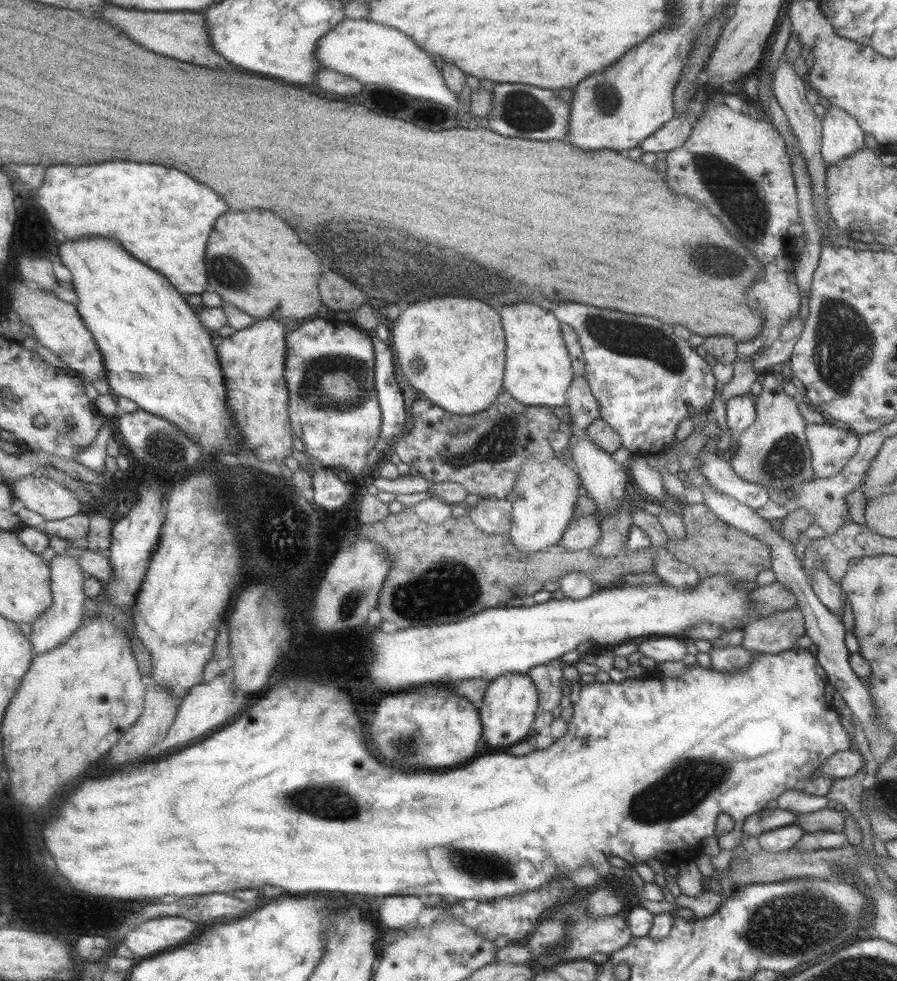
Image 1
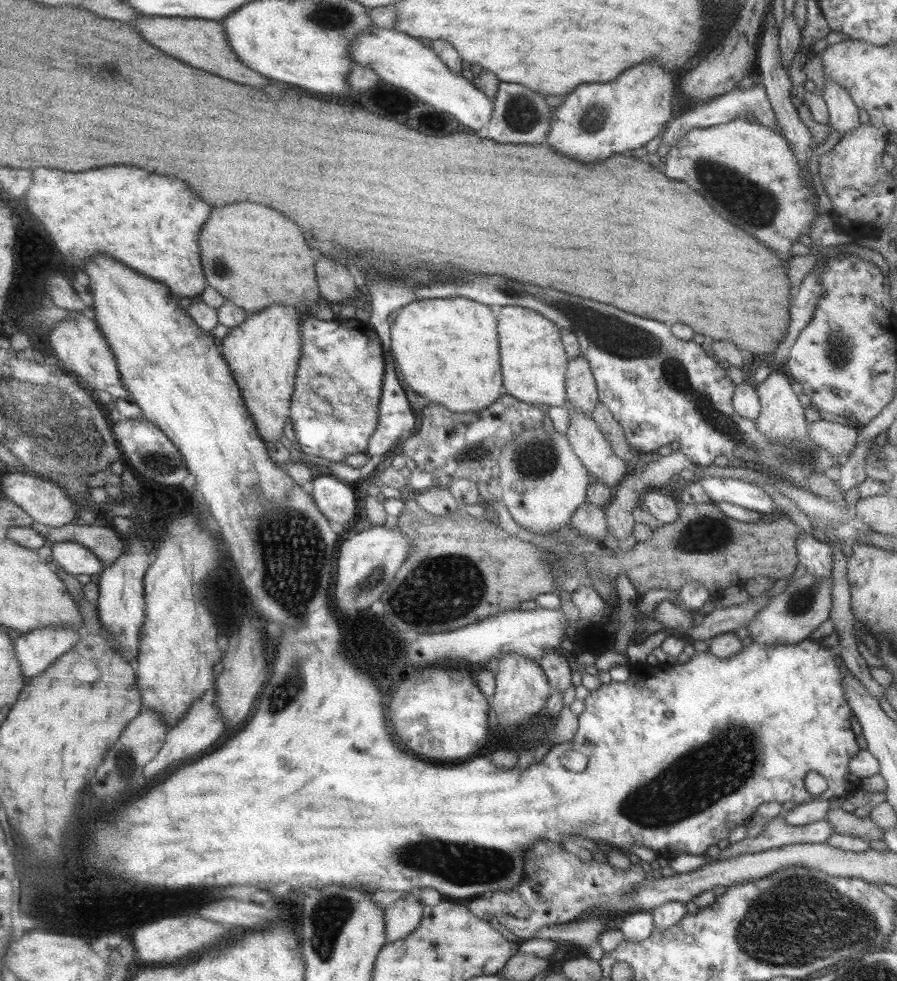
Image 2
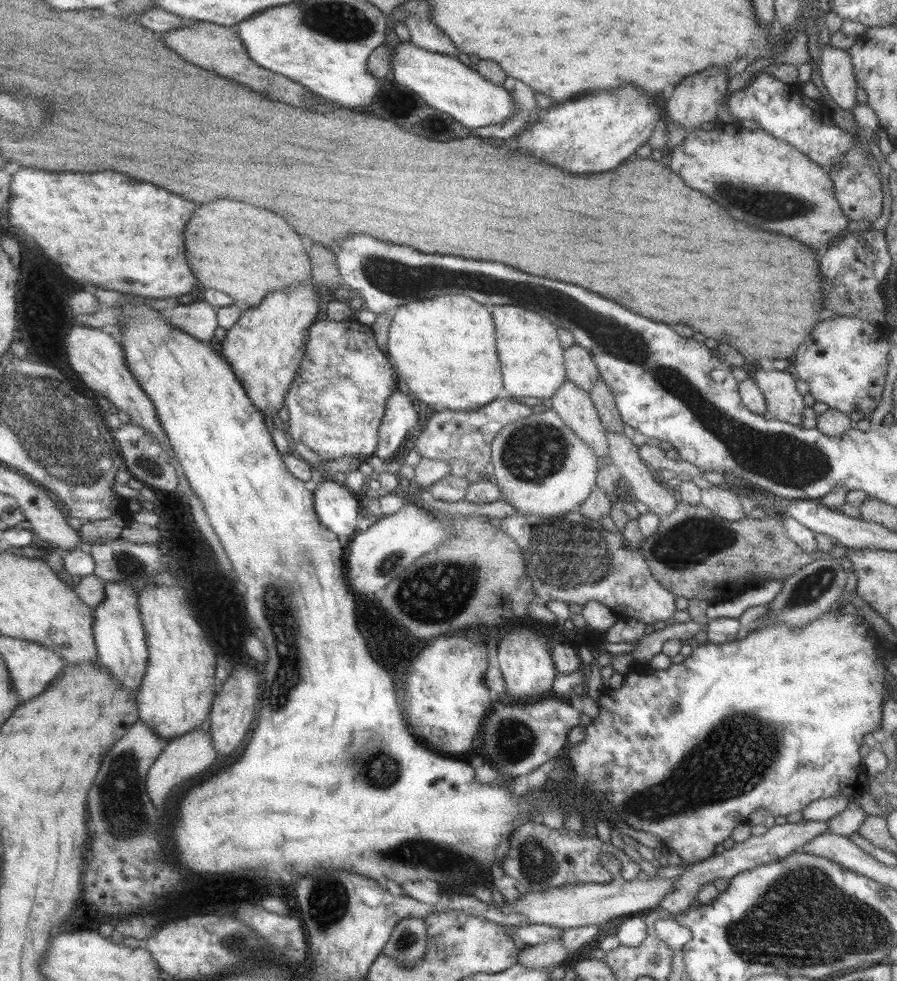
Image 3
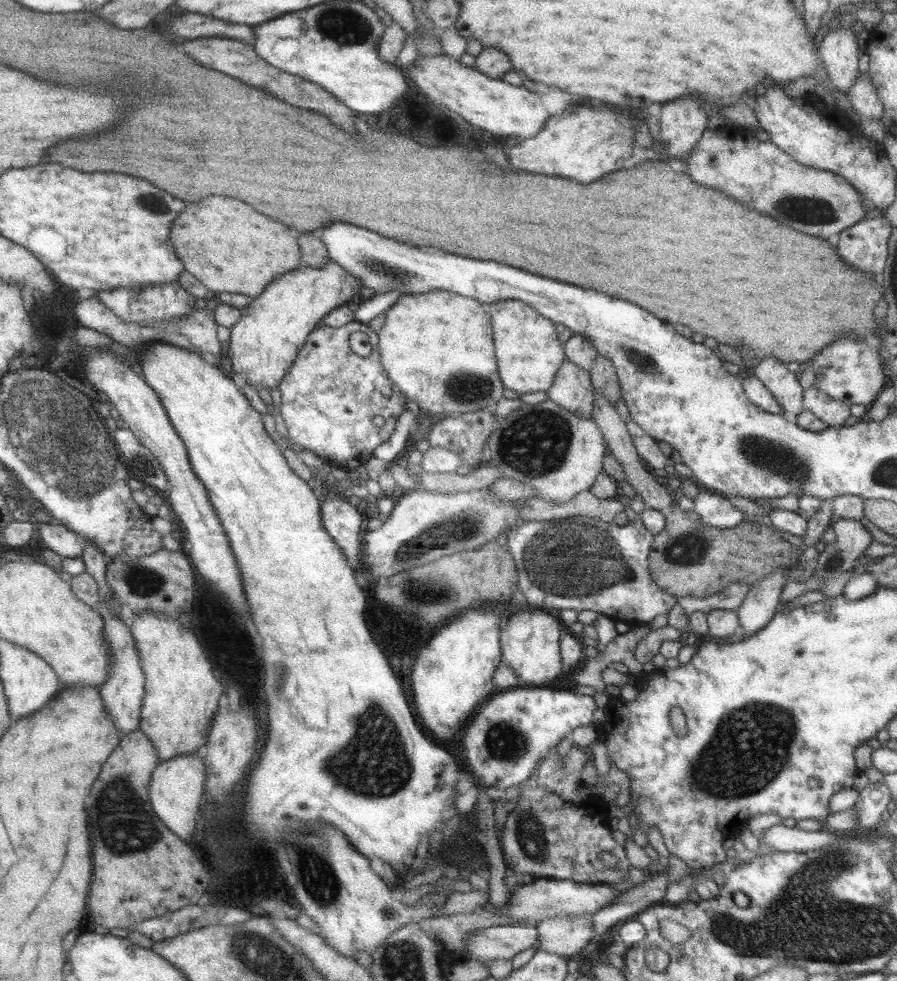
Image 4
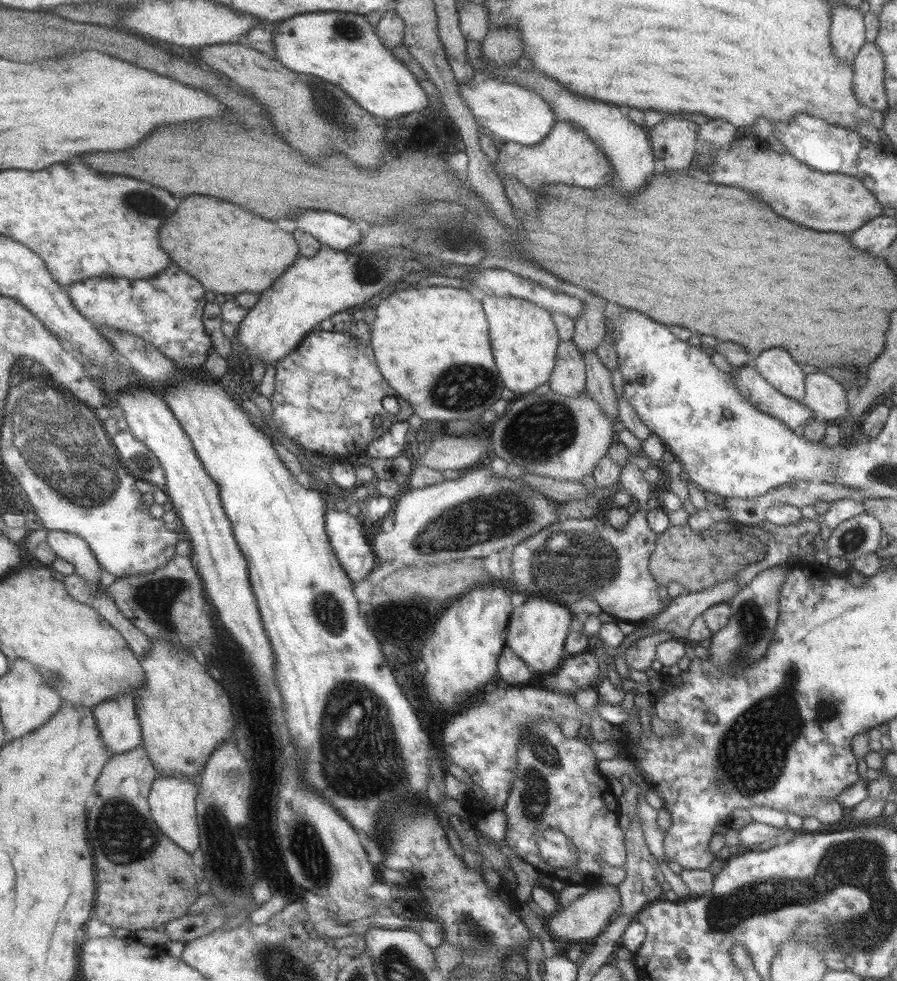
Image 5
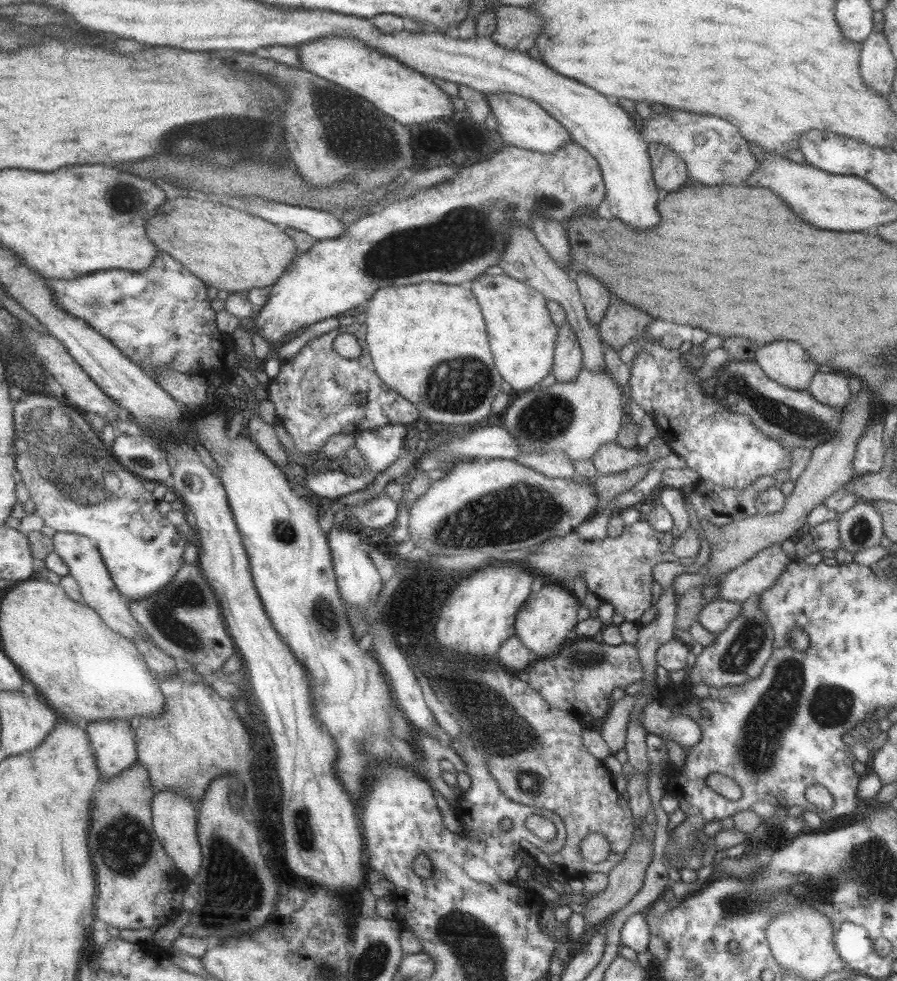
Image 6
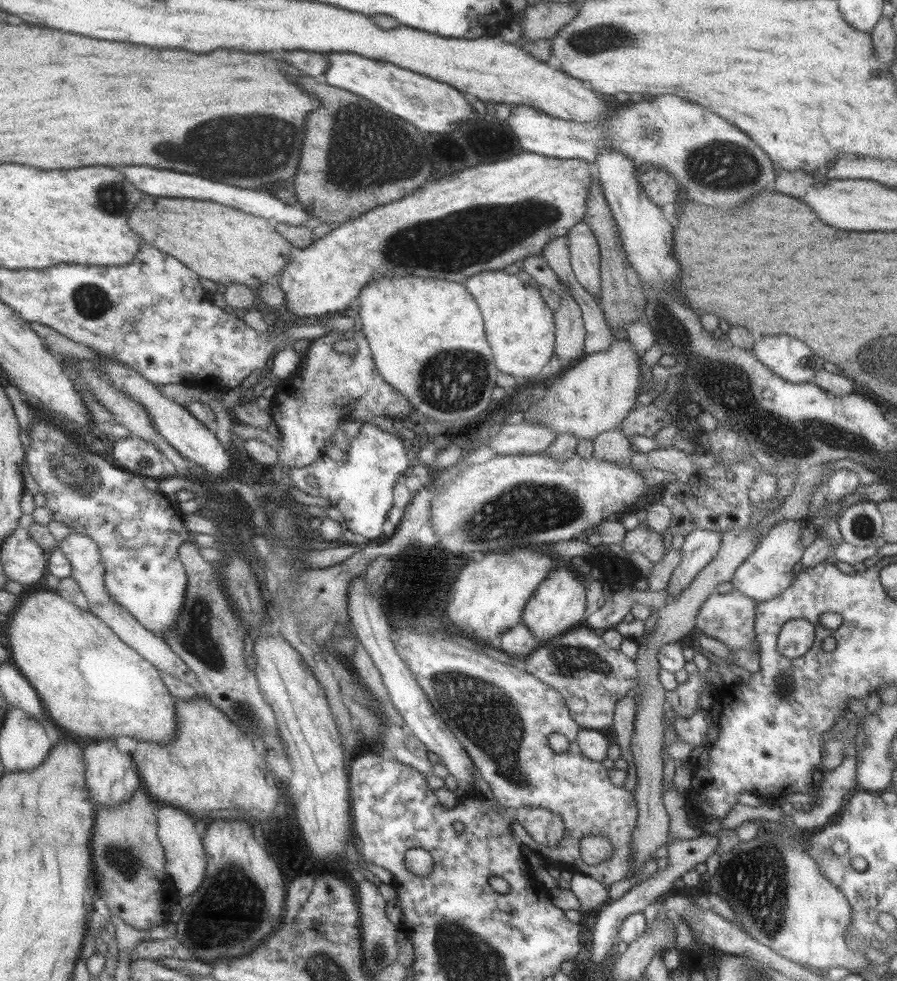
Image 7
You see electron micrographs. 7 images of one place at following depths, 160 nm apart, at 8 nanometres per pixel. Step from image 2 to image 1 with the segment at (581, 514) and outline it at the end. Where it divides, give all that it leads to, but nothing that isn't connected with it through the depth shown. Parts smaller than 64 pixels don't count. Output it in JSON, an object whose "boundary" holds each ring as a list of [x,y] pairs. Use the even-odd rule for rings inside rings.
{"boundary":[[[596,515],[572,518],[562,532],[558,545],[571,552],[592,547],[600,535],[598,524],[599,518]]]}

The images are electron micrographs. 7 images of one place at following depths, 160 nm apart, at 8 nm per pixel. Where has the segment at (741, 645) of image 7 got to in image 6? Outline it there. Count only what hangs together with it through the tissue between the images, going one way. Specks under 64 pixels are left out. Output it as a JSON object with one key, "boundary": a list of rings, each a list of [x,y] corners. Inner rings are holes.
{"boundary":[[[713,598],[698,612],[697,621],[706,631],[716,635],[728,627],[739,609],[740,603],[738,602]]]}

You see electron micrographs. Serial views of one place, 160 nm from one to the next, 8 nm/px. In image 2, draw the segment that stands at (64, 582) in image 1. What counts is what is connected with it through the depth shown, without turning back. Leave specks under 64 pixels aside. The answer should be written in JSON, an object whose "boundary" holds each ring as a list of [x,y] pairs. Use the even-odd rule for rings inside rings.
{"boundary":[[[49,625],[36,628],[15,640],[18,659],[24,668],[25,684],[71,651],[80,641],[79,638],[79,631],[73,627]]]}

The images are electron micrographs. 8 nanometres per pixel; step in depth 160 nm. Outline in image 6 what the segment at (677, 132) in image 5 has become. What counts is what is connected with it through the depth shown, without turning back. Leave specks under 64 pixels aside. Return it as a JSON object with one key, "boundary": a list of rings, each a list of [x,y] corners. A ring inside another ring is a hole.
{"boundary":[[[653,141],[648,145],[652,175],[661,193],[673,192],[689,182],[686,164],[668,146]]]}

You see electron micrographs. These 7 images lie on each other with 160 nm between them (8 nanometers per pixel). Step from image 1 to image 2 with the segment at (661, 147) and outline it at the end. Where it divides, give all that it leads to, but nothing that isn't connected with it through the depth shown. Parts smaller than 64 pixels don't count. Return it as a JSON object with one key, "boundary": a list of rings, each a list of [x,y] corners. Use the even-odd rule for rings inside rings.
{"boundary":[[[755,79],[755,84],[749,89],[733,89],[708,101],[696,104],[693,108],[679,114],[678,117],[674,117],[673,122],[669,122],[667,129],[661,133],[660,144],[673,146],[681,140],[681,136],[684,136],[690,130],[694,130],[694,128],[707,128],[716,124],[725,124],[737,117],[749,118],[754,122],[773,128],[777,133],[781,132],[780,126],[776,124],[774,114],[771,112],[765,89]]]}

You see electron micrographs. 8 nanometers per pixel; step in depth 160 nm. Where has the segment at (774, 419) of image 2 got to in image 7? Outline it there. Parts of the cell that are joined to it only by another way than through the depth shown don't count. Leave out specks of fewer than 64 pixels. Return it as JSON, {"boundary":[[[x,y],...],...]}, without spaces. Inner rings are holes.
{"boundary":[[[763,336],[753,352],[765,368],[791,384],[811,383],[814,374],[823,368],[819,356],[813,356],[801,340],[789,336]]]}

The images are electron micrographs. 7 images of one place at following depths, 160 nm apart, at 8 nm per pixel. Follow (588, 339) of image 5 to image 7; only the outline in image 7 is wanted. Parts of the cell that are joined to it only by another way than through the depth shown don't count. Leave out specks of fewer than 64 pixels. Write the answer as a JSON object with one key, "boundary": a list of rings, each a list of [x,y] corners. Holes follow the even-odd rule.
{"boundary":[[[583,222],[568,232],[569,264],[577,282],[592,296],[600,294],[600,254],[597,240]]]}

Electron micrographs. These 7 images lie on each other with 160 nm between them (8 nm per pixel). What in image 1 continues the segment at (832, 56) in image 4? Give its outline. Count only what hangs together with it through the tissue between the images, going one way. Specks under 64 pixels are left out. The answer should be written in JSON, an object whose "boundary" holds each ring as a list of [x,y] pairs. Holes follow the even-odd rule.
{"boundary":[[[829,106],[821,119],[820,155],[826,166],[847,158],[864,146],[864,132],[855,119],[836,106]]]}

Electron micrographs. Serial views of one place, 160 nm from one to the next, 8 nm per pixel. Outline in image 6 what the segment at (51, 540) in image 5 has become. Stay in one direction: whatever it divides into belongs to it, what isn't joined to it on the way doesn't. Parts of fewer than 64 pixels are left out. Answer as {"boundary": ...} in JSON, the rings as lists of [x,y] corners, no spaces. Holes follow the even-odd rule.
{"boundary":[[[56,532],[52,539],[56,546],[56,553],[63,558],[65,564],[69,565],[70,574],[78,580],[82,588],[81,592],[86,600],[85,604],[96,609],[112,629],[129,637],[133,642],[135,639],[153,641],[145,628],[133,616],[130,609],[130,598],[117,588],[112,572],[109,572],[109,567],[105,564],[104,556],[95,541],[88,536],[66,532]]]}

